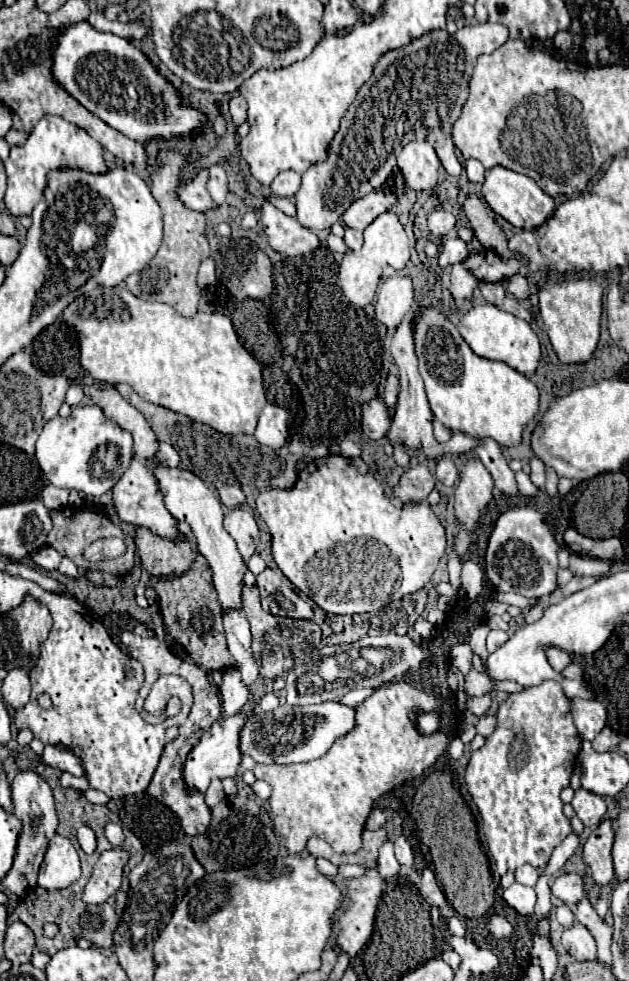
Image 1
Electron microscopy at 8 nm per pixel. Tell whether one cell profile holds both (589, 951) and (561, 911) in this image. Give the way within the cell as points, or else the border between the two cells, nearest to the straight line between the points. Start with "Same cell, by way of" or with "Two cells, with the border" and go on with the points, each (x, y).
Two cells, with the border (565, 929), (573, 927), (573, 925), (575, 925), (575, 923), (578, 922)

